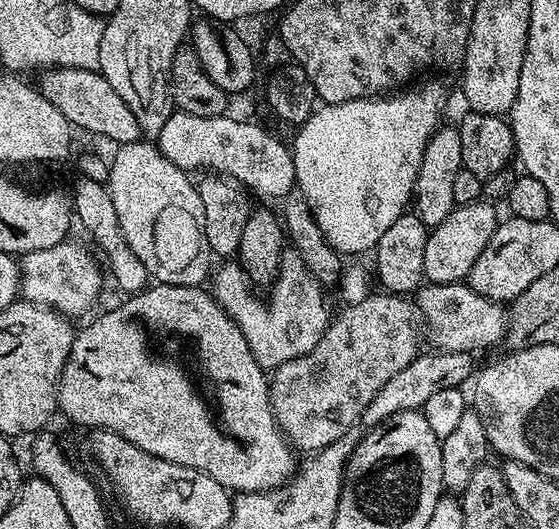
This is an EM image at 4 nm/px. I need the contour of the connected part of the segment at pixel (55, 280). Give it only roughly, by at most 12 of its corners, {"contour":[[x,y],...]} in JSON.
{"contour":[[63,242],[20,260],[20,292],[67,318],[102,292],[94,256]]}

